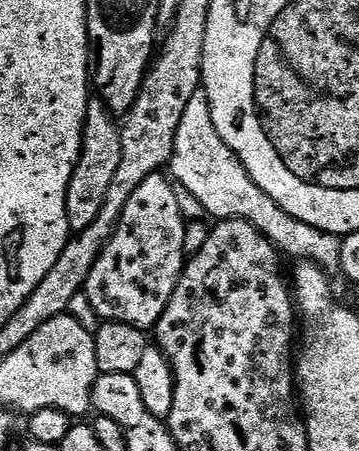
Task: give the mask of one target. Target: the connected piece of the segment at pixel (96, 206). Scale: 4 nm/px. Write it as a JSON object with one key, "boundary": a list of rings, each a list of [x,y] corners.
{"boundary":[[[100,97],[90,98],[85,114],[85,128],[81,134],[81,155],[67,189],[67,221],[70,232],[87,229],[87,225],[91,225],[95,217],[99,217],[107,189],[111,189],[111,181],[115,181],[115,172],[119,170],[120,156],[121,129],[118,120],[105,108],[105,102]]]}

